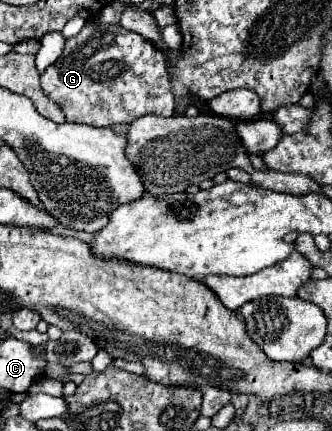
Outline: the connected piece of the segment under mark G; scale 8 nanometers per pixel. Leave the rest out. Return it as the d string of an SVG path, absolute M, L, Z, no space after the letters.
M87 22L77 36L67 38L61 58L41 74L41 88L45 96L51 98L63 110L67 122L83 122L99 128L113 124L129 124L133 122L133 118L145 114L171 116L175 110L175 100L171 94L169 72L163 52L155 48L153 42L145 40L137 32L123 30L119 24L101 26Z

